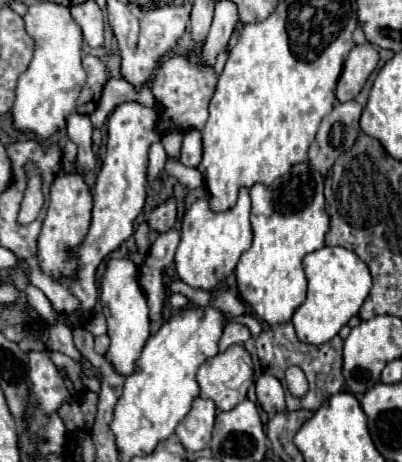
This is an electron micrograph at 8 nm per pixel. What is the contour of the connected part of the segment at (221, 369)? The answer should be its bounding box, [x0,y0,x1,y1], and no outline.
[197,345,251,411]

